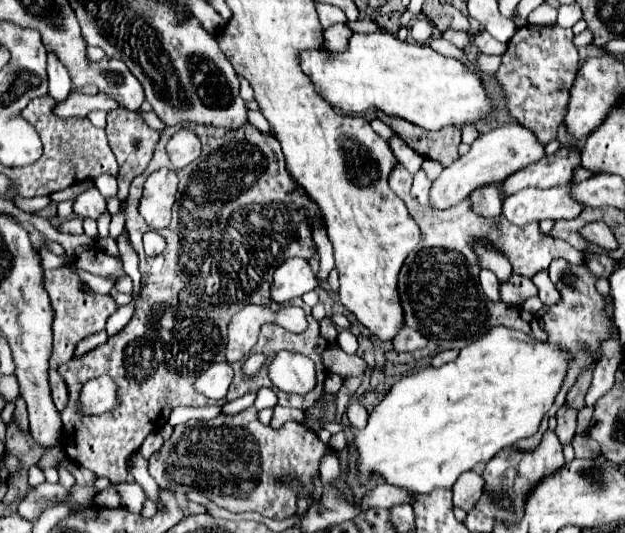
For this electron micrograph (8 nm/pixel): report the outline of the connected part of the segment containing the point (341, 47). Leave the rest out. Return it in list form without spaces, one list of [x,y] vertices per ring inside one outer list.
[[[331,25],[329,29],[323,31],[325,37],[325,47],[331,51],[345,51],[347,49],[347,39],[351,39],[353,31],[347,25]]]

